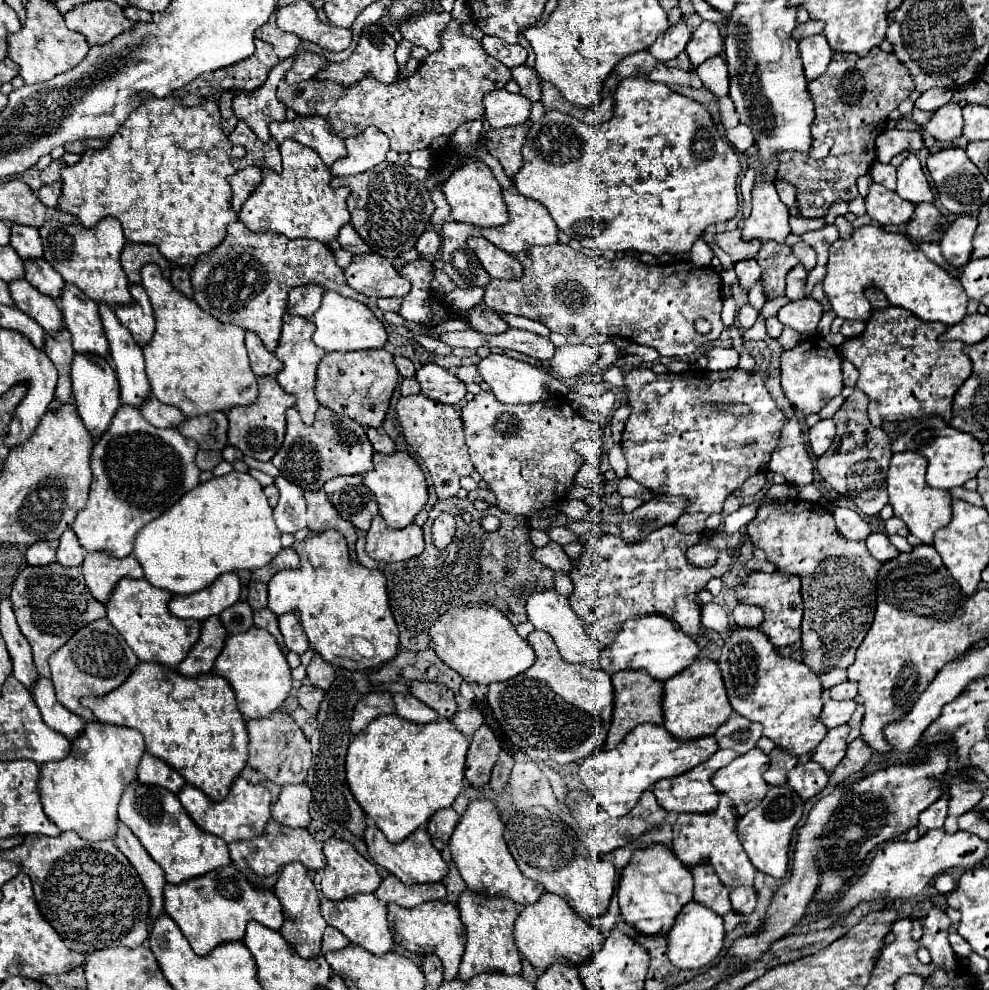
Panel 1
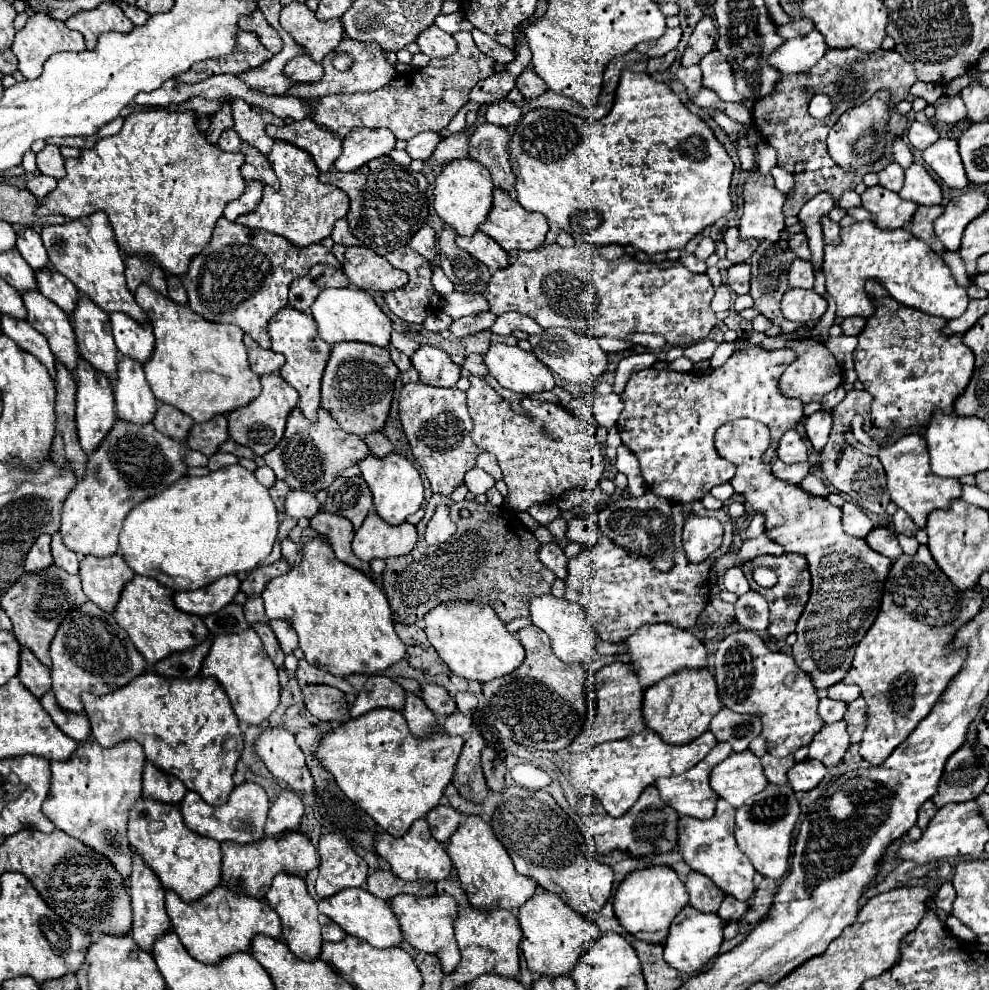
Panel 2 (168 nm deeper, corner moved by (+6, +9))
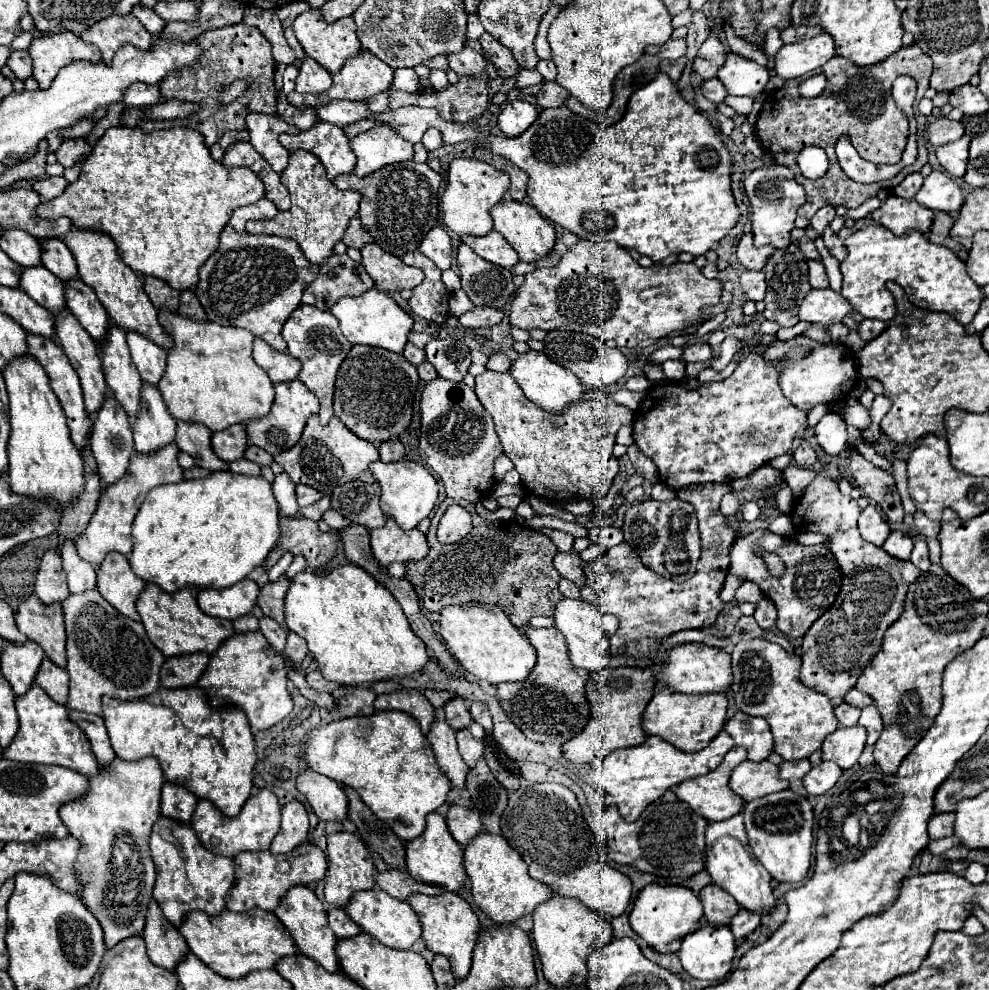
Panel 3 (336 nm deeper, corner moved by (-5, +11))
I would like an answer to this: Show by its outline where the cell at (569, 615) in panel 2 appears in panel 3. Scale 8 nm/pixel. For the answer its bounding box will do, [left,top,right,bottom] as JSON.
[554,600,610,672]

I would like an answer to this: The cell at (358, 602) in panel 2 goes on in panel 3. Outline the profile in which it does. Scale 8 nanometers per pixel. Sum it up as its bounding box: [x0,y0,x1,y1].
[284,564,428,686]

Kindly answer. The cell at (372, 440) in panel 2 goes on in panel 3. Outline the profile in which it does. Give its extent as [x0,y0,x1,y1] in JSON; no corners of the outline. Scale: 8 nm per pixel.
[378,440,404,462]

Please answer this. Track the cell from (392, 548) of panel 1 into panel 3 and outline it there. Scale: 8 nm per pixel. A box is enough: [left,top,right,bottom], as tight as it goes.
[370,518,428,566]

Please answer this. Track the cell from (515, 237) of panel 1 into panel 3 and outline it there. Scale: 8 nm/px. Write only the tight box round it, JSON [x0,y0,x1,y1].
[490,200,556,262]

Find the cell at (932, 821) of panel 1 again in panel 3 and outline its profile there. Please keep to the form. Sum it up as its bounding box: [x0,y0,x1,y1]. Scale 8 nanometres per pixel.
[928,814,954,840]

